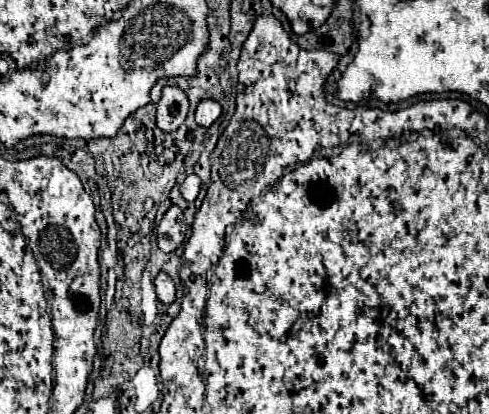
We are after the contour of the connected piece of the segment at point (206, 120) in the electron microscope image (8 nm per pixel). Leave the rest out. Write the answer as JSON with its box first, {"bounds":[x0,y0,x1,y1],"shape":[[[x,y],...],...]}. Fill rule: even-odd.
{"bounds":[195,99,221,127],"shape":[[[205,99],[197,105],[197,111],[195,111],[195,121],[197,125],[201,127],[209,127],[217,117],[221,115],[221,105],[215,101],[215,99]]]}

